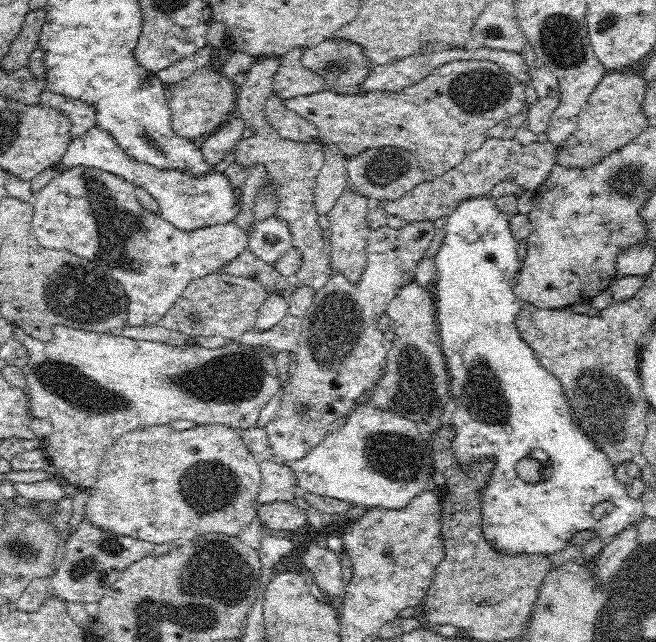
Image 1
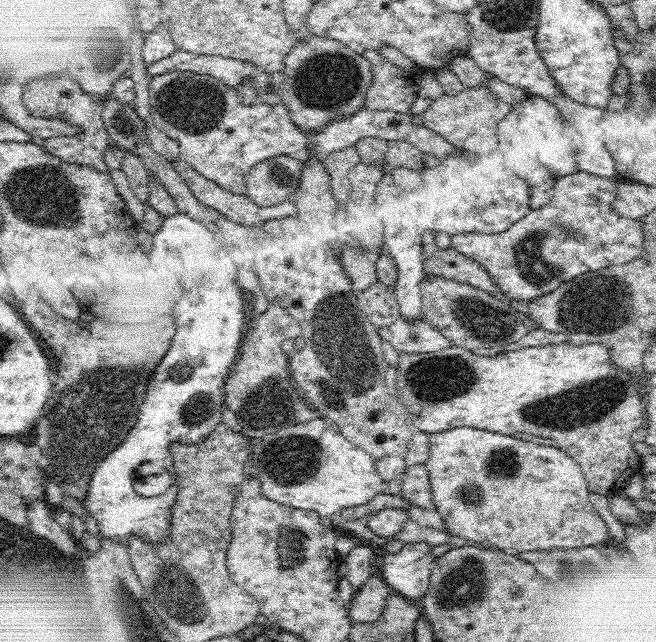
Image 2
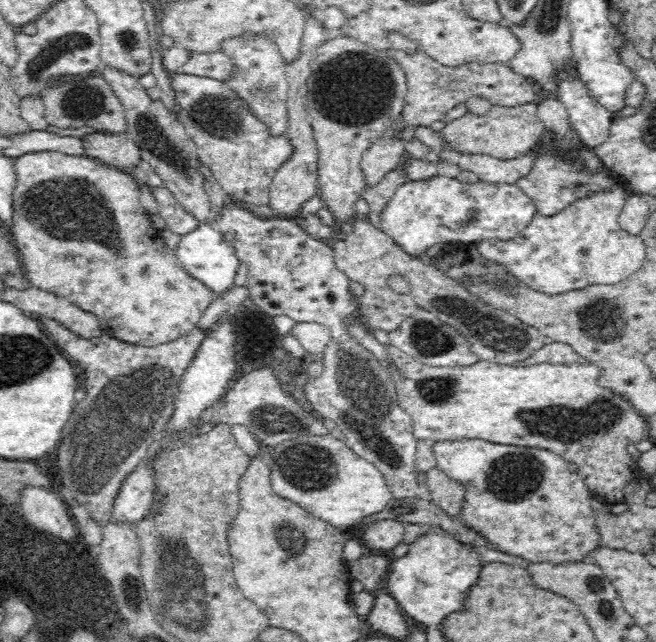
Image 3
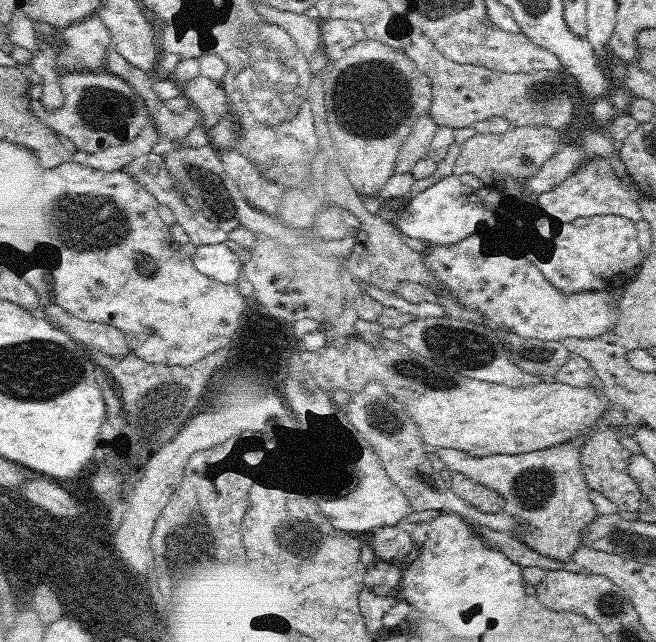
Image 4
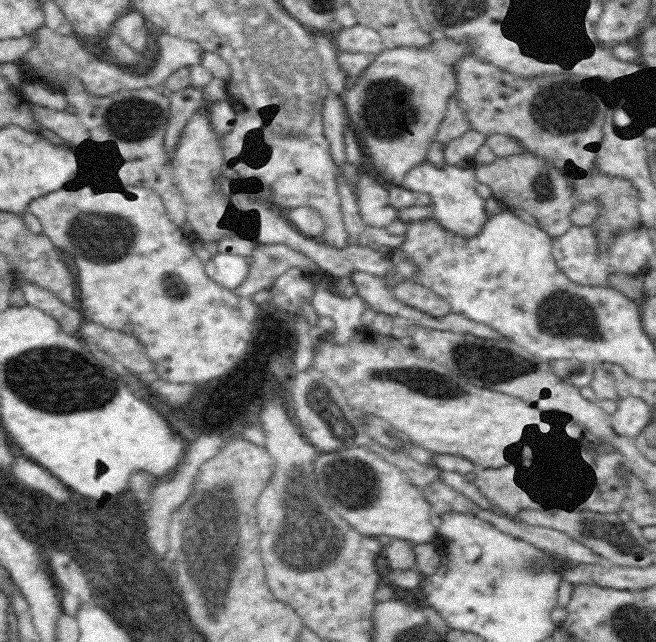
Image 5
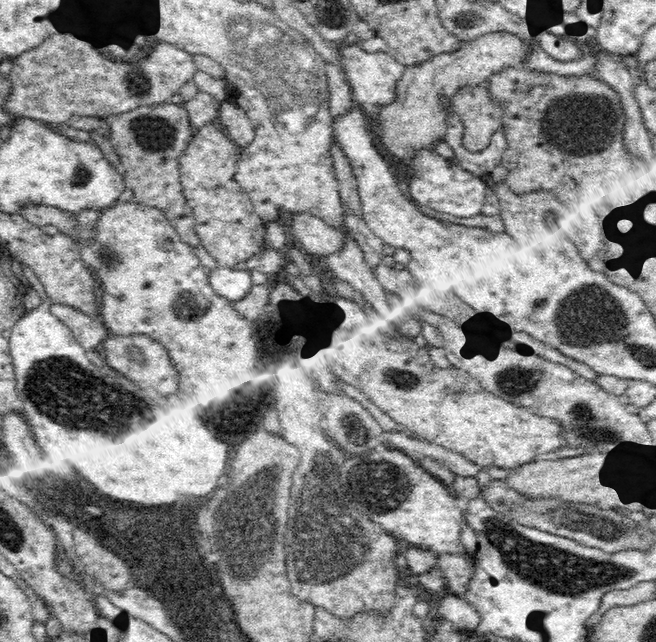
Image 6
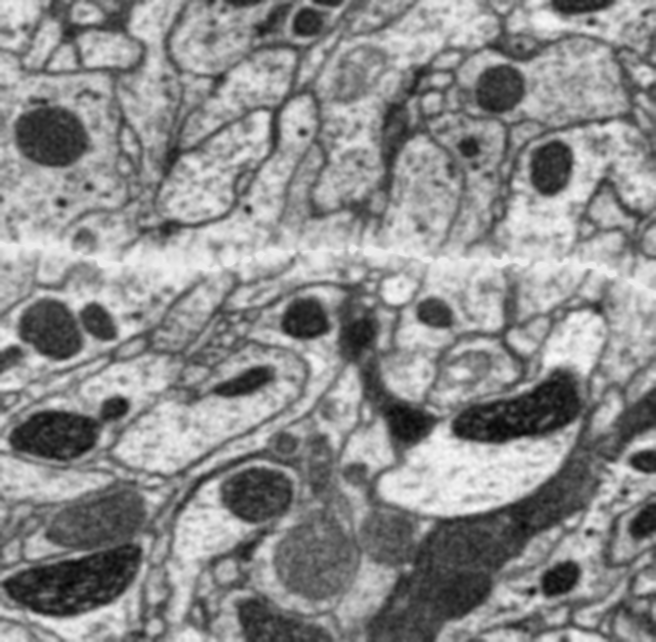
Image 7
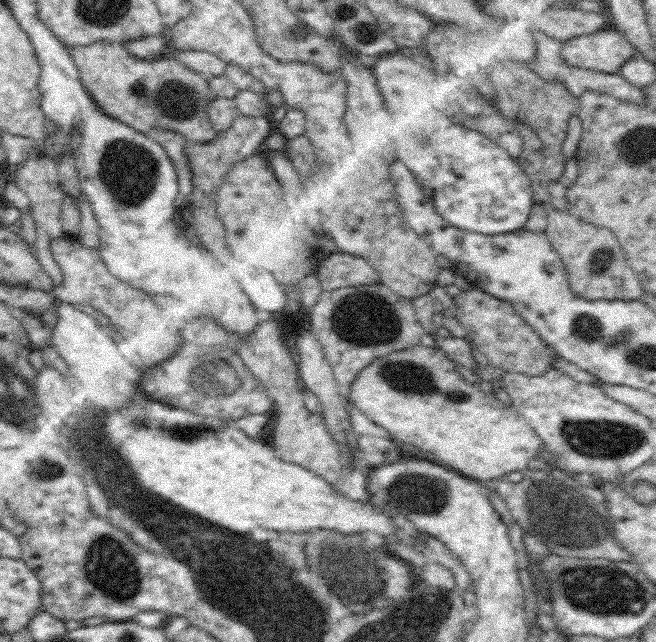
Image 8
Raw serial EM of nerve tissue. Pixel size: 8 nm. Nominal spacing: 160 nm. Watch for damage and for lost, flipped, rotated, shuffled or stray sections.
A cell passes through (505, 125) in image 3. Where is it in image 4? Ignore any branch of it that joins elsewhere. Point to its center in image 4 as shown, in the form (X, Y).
(520, 151)

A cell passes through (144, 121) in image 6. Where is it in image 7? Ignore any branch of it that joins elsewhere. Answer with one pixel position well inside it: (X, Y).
(480, 144)

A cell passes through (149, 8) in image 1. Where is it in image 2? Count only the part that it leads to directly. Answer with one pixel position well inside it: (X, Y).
(500, 38)

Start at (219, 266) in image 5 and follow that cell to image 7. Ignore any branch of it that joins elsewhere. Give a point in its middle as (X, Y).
(396, 290)

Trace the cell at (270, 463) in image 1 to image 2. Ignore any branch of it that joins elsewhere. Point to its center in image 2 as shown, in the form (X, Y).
(413, 488)

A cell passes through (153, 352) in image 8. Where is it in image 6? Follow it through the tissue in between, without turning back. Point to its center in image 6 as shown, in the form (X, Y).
(88, 331)

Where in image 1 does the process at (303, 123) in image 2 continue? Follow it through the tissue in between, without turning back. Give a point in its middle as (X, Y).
(343, 64)

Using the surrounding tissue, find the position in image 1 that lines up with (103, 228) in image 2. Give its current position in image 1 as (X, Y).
(545, 226)

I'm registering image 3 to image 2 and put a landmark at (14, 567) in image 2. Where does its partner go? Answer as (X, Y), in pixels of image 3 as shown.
(7, 569)

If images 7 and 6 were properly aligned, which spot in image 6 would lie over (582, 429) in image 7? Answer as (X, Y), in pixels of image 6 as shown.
(59, 434)

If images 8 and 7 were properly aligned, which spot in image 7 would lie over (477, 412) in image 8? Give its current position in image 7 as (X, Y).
(176, 416)

